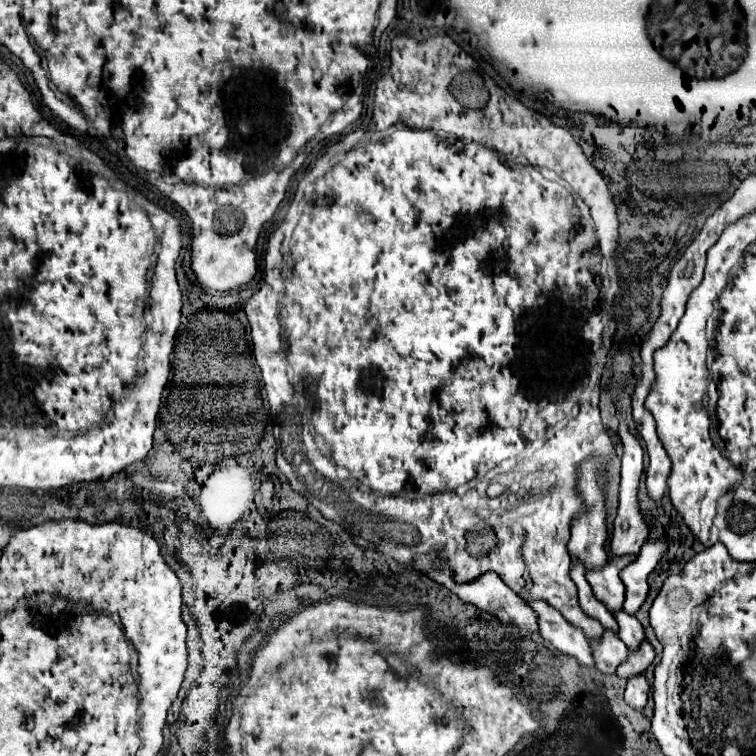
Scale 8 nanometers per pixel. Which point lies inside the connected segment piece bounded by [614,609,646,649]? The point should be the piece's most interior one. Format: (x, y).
(631, 632)

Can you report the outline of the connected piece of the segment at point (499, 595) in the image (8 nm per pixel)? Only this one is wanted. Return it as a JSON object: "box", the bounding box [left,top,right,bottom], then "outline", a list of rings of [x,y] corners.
{"box":[438,563,538,631],"outline":[[[444,563],[442,567],[438,567],[438,583],[444,585],[446,589],[454,591],[462,601],[472,603],[472,605],[476,605],[478,609],[496,615],[500,621],[510,621],[510,623],[516,623],[518,627],[530,629],[530,631],[536,631],[536,629],[538,629],[536,613],[524,603],[522,597],[518,597],[518,595],[516,595],[496,573],[492,573],[492,571],[480,575],[480,579],[474,579],[472,583],[456,583],[456,581],[452,579],[452,571],[448,571],[448,565]]]}

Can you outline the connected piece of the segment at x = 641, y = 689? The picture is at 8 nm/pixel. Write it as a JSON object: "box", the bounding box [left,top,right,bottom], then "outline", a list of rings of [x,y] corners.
{"box":[624,675,650,709],"outline":[[[634,675],[632,679],[628,679],[624,699],[626,699],[634,709],[644,709],[646,701],[648,701],[648,693],[650,693],[650,685],[648,685],[646,677],[644,677],[644,675]]]}

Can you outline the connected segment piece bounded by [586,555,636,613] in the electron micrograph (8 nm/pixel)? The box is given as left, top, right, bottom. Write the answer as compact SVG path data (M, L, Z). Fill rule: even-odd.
M622 555L620 559L608 559L610 563L606 563L604 567L600 567L600 571L588 571L586 579L596 595L596 599L600 599L612 613L616 609L622 607L624 603L624 583L620 581L618 573L636 559L636 555Z

